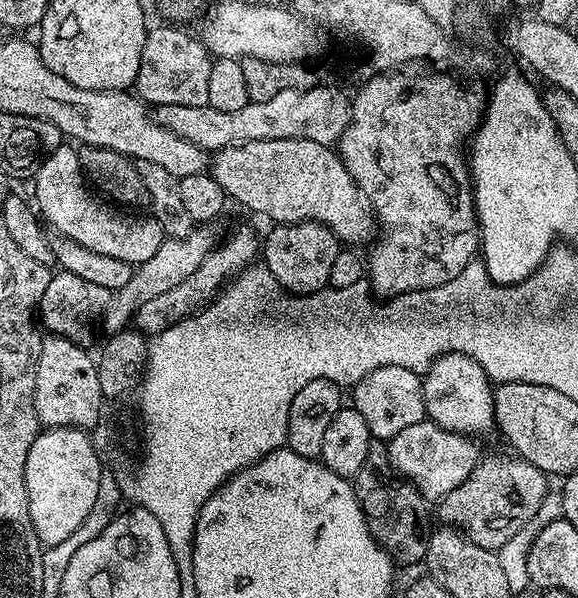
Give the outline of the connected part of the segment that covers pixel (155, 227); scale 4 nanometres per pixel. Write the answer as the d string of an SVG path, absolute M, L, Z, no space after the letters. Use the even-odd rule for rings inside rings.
M63 143L41 162L35 180L35 205L44 224L50 230L57 229L53 231L62 237L69 237L91 251L99 251L99 255L111 255L111 259L123 259L128 265L136 267L151 259L151 255L155 255L155 251L159 251L161 244L167 240L163 227L159 227L159 223L151 215L132 217L129 214L132 212L122 211L102 200L90 188L85 174L81 172L77 149L68 149L68 144Z

